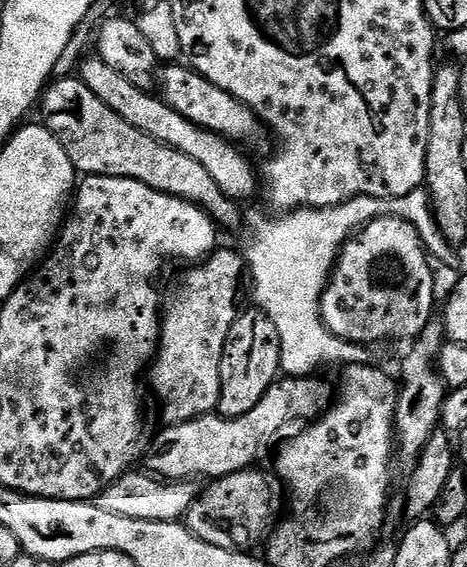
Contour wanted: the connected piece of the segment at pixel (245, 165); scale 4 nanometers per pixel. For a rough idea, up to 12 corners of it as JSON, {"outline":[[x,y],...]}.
{"outline":[[91,57],[77,78],[133,129],[193,157],[221,193],[255,191],[240,148]]}

